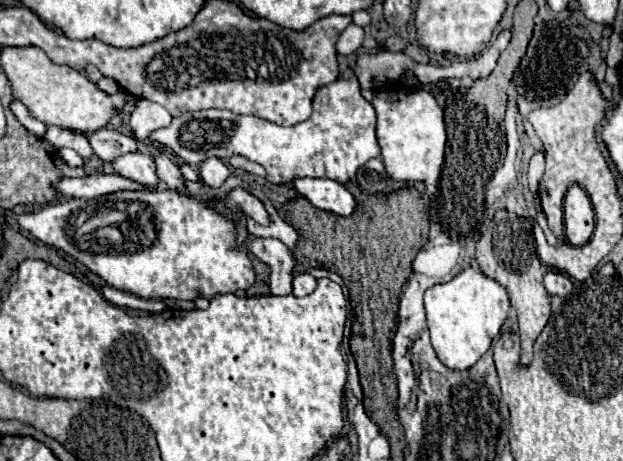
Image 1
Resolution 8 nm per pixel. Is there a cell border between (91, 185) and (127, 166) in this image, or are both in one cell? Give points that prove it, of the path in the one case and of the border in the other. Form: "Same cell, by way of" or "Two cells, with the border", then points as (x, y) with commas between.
Two cells, with the border (112, 171), (121, 174), (124, 178), (139, 182), (146, 188)

